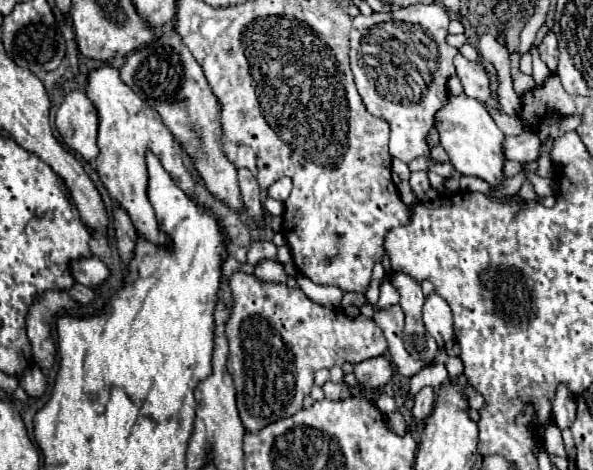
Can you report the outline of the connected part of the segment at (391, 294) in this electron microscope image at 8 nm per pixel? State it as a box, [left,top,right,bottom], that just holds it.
[374,281,400,311]

